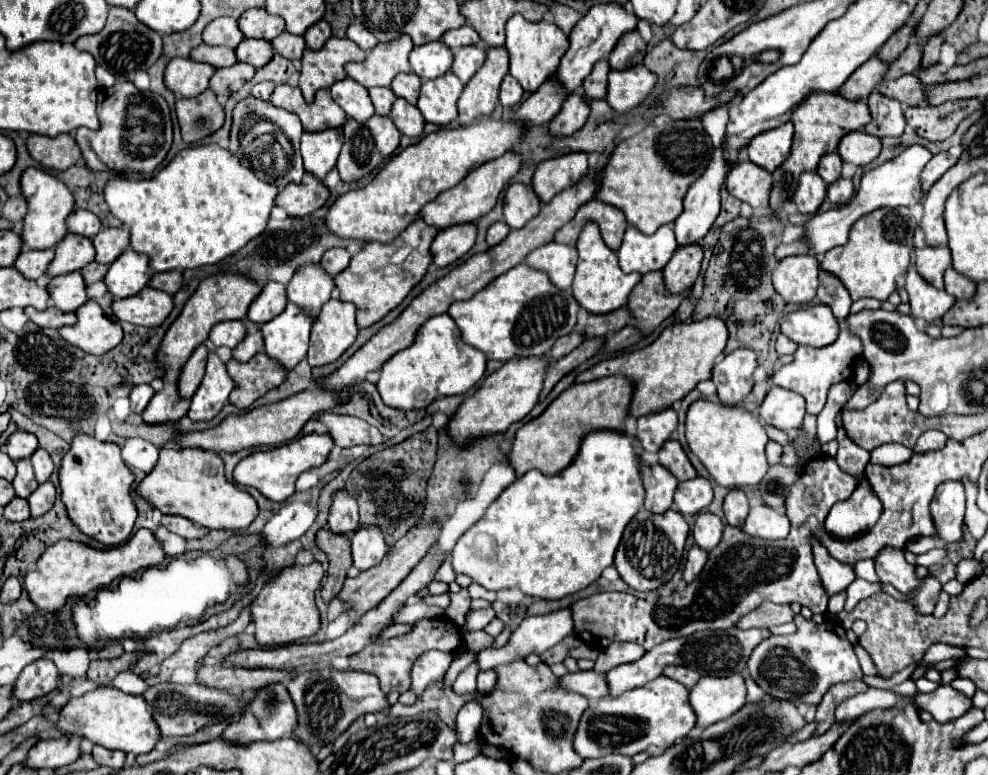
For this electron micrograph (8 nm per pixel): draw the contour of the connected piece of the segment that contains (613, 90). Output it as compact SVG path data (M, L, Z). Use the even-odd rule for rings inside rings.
M635 65L623 71L611 71L609 91L605 99L617 113L627 113L647 99L655 83L655 75L643 65Z

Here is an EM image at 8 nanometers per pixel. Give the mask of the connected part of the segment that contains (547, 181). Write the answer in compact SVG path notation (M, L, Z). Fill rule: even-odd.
M569 153L563 157L543 161L531 181L533 191L539 195L539 201L549 203L563 189L573 187L587 175L587 155Z

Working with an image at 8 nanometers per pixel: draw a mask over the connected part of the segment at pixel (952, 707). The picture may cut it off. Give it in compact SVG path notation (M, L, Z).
M939 685L933 693L913 695L911 705L919 711L929 711L939 723L949 723L971 709L971 699L955 691L951 685Z

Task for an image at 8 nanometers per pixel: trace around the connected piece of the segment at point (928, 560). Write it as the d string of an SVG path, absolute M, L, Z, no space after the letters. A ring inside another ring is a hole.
M934 548L925 554L917 556L916 565L930 568L940 561L942 561L947 555L947 550L944 548Z

